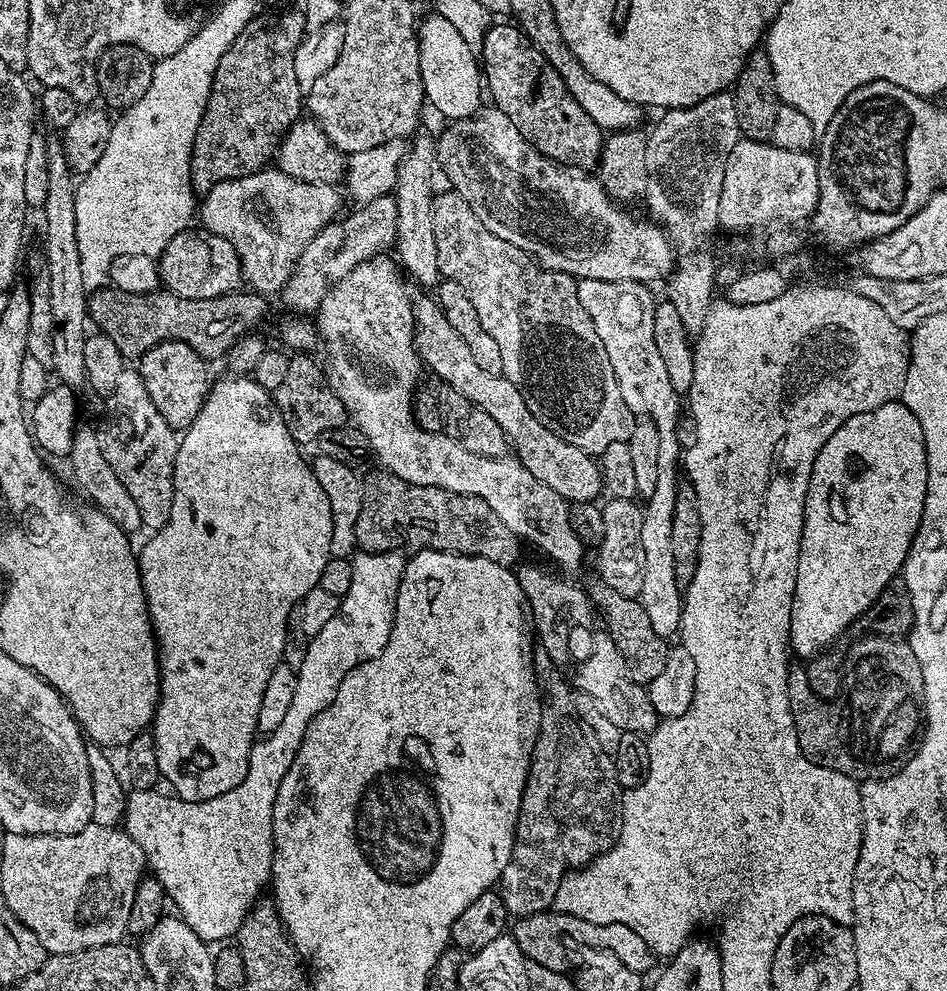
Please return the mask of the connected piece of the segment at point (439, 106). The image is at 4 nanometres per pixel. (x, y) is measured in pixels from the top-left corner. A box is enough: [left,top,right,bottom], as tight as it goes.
[417,14,482,121]

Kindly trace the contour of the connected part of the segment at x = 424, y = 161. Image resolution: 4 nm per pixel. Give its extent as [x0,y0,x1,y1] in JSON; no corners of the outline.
[394,130,442,289]

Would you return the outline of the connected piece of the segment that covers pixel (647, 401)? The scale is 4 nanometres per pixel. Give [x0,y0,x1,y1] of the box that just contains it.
[577,280,684,638]

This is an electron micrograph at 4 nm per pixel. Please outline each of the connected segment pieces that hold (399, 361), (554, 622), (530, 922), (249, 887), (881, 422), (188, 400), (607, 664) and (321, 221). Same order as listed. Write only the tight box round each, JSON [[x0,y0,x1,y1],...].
[[314,254,586,571],[515,564,594,666],[511,910,654,974],[122,550,405,942],[788,402,928,652],[138,342,210,430],[576,630,658,734],[198,170,340,293]]

